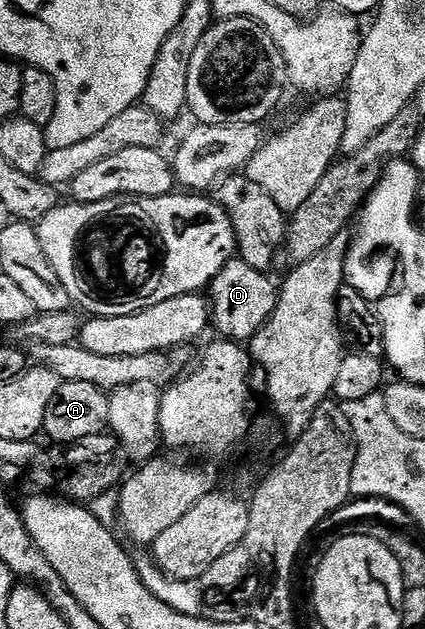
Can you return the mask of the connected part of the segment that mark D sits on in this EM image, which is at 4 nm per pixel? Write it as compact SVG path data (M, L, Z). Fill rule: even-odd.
M232 259L221 267L221 271L209 286L209 308L211 311L210 324L216 329L220 338L240 343L250 342L251 338L265 327L265 323L273 315L279 302L279 289L267 278L268 274L262 269L249 267L241 259Z

